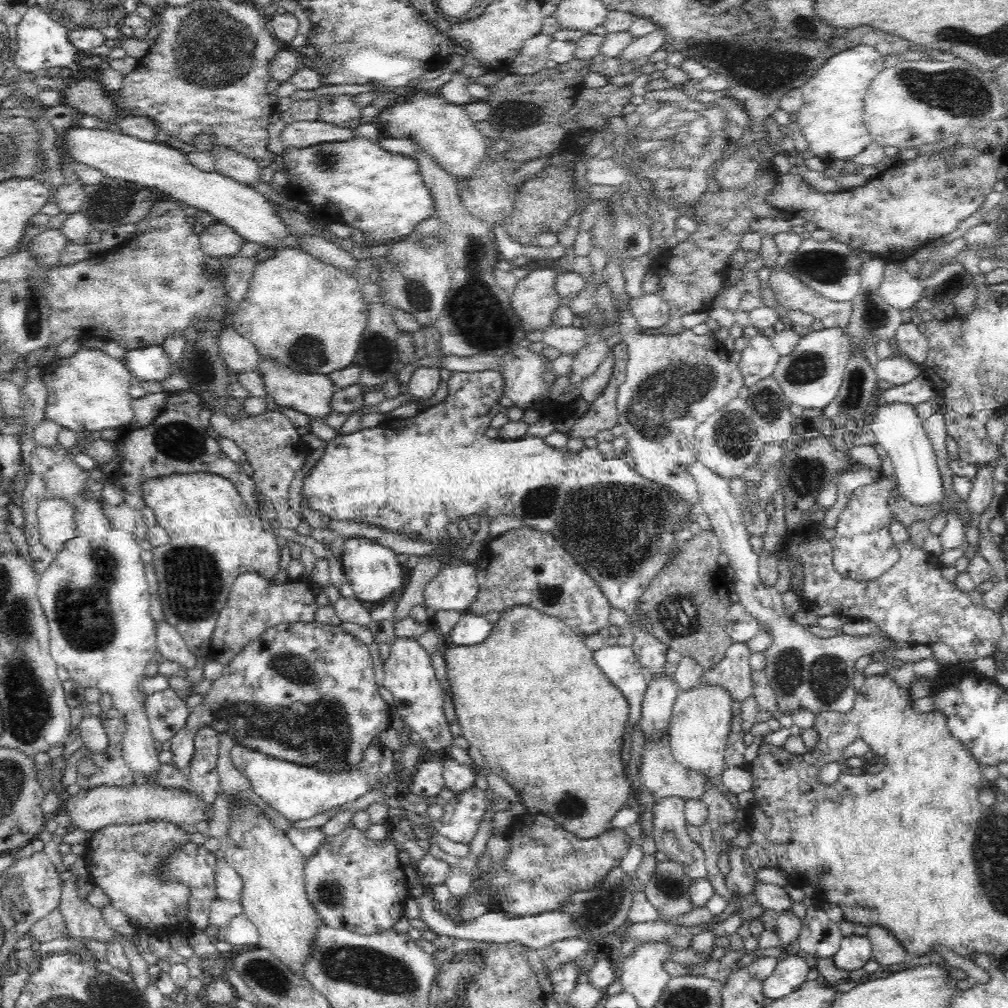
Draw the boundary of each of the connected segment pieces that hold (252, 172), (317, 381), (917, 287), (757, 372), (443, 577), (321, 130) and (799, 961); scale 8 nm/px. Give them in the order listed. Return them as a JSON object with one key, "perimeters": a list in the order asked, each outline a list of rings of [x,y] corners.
{"perimeters":[[[[212,145],[216,172],[242,184],[256,184],[260,180],[260,167],[255,160],[238,154],[225,146]]],[[[262,356],[257,362],[256,370],[260,371],[267,396],[272,396],[279,406],[293,408],[308,414],[308,416],[317,418],[322,418],[322,416],[331,413],[330,400],[332,400],[332,394],[334,394],[336,388],[328,375],[296,372],[292,368],[288,368],[287,365],[280,364],[278,361],[272,360],[272,358]]],[[[899,262],[886,264],[884,279],[880,284],[878,294],[890,306],[901,311],[910,309],[919,298],[922,298],[923,292],[921,280],[913,278]]],[[[759,334],[750,339],[741,354],[739,367],[744,375],[746,388],[772,376],[775,366],[781,358],[773,348],[771,338]]],[[[452,561],[441,567],[440,572],[424,588],[424,604],[432,612],[470,612],[479,581],[477,565],[468,561]]],[[[292,121],[281,132],[281,139],[288,147],[308,148],[321,142],[352,140],[353,130],[332,126],[322,121]]],[[[798,954],[780,958],[774,973],[763,980],[764,996],[778,1000],[791,995],[807,979],[810,970],[808,962]]]]}

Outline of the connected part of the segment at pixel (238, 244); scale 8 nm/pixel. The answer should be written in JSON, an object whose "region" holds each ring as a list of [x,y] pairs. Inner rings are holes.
{"region":[[[217,223],[199,234],[202,251],[216,259],[235,257],[247,241],[226,224]]]}

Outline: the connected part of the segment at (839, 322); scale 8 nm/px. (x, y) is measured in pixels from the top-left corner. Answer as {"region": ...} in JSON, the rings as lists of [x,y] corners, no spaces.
{"region":[[[786,268],[770,270],[769,284],[776,303],[792,310],[801,310],[820,319],[824,328],[846,327],[853,311],[852,301],[830,300],[805,286]]]}

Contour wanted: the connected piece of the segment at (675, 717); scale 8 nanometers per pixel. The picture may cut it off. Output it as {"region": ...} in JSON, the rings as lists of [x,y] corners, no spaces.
{"region":[[[696,685],[691,690],[679,691],[672,708],[668,740],[675,760],[682,767],[704,775],[704,778],[716,785],[722,784],[723,773],[727,770],[725,754],[731,732],[730,721],[733,720],[733,702],[724,688]]]}

